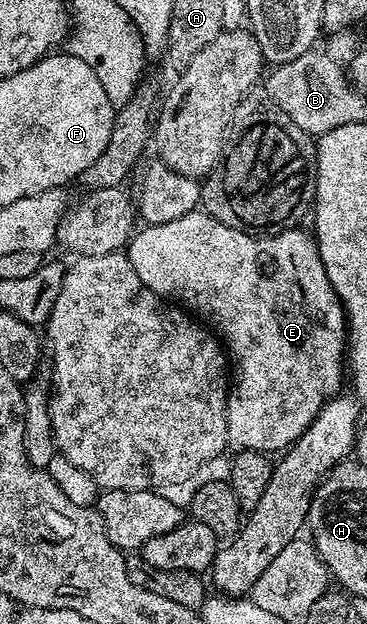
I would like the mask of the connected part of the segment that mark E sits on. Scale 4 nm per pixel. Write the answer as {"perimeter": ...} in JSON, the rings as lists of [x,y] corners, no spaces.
{"perimeter":[[[196,212],[181,216],[181,220],[171,220],[169,224],[156,226],[144,225],[132,237],[125,247],[127,259],[133,264],[133,272],[141,276],[141,284],[158,294],[160,298],[171,304],[178,304],[184,311],[190,312],[196,319],[202,320],[217,335],[220,343],[229,355],[230,365],[233,367],[233,381],[227,391],[227,441],[236,451],[256,450],[259,454],[270,455],[271,450],[286,451],[294,446],[295,441],[313,424],[313,420],[321,412],[321,408],[340,393],[345,382],[345,351],[349,337],[347,316],[343,312],[343,304],[336,296],[335,290],[329,284],[329,276],[325,272],[325,264],[321,264],[319,249],[314,237],[307,234],[303,228],[282,230],[280,234],[260,236],[248,234],[245,230],[238,230],[232,226],[221,224],[212,214]]]}

